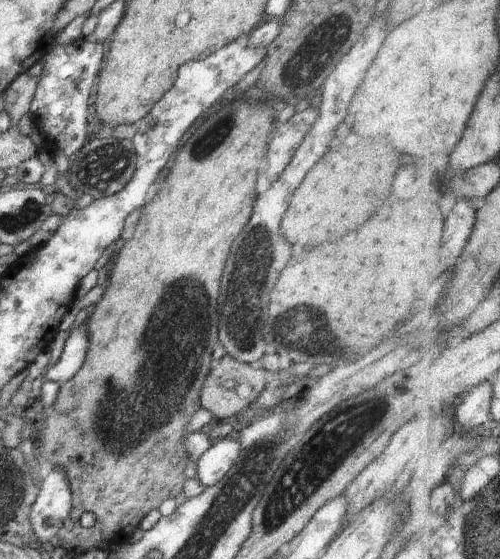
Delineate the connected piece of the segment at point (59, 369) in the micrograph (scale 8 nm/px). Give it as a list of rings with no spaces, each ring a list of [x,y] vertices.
[[[81,325],[70,331],[58,362],[53,368],[46,368],[45,380],[60,383],[70,381],[80,371],[86,359],[84,357],[86,351],[88,351],[88,329],[86,325]]]

